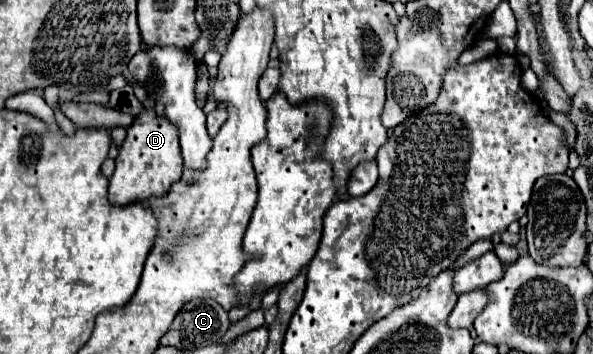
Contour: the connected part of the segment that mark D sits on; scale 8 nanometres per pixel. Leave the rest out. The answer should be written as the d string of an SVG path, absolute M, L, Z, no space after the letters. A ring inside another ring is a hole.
M144 100L144 112L140 112L134 118L134 124L128 128L128 136L116 156L116 170L114 176L110 178L110 202L112 204L130 204L130 202L140 202L150 196L164 196L172 182L178 182L182 176L182 154L180 154L180 144L178 144L178 128L168 122L164 116L158 116L154 110L154 100Z

